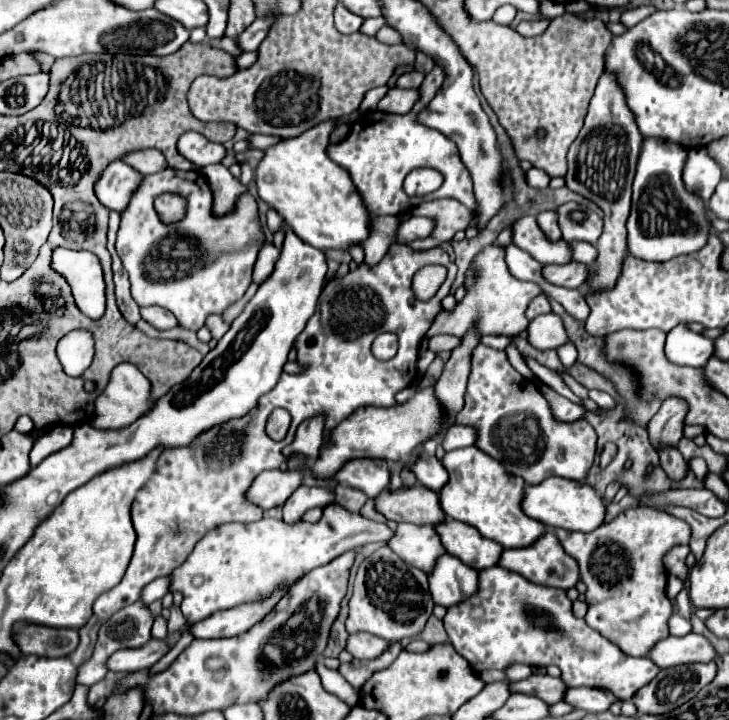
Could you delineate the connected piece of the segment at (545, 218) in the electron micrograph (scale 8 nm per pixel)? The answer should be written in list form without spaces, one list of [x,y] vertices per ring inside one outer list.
[[[546,210],[546,212],[538,214],[538,226],[540,226],[540,230],[548,236],[548,240],[558,240],[558,238],[560,238],[558,214],[554,214],[552,210]]]

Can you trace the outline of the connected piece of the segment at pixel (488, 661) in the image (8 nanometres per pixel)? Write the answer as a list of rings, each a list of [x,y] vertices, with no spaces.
[[[494,566],[488,570],[480,570],[480,590],[472,598],[464,600],[458,606],[448,608],[444,616],[444,628],[456,652],[468,660],[468,664],[476,670],[506,670],[512,664],[528,664],[532,668],[542,666],[558,666],[562,670],[562,680],[570,686],[592,686],[592,688],[606,688],[620,700],[630,700],[642,686],[646,686],[660,670],[648,658],[632,658],[620,652],[616,644],[606,640],[600,632],[592,630],[584,620],[576,618],[572,612],[572,600],[566,596],[564,590],[538,586],[528,582],[520,574],[512,570],[502,570],[502,566]]]

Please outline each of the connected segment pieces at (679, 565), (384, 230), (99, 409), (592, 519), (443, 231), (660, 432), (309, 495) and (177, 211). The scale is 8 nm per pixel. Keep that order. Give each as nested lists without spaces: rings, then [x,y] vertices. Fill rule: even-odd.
[[[674,546],[666,556],[664,556],[664,566],[670,574],[674,574],[676,578],[680,578],[682,582],[686,582],[690,568],[686,564],[686,556],[690,554],[688,546]]]
[[[374,216],[372,218],[372,232],[370,232],[370,238],[364,242],[364,252],[366,252],[364,262],[368,266],[374,266],[384,258],[386,250],[394,242],[398,224],[400,220],[396,216]]]
[[[120,362],[112,374],[108,385],[95,400],[95,416],[92,426],[97,429],[118,429],[128,426],[130,422],[138,420],[150,408],[150,382],[138,370],[138,366],[130,362]]]
[[[550,476],[536,486],[528,486],[524,500],[522,500],[522,510],[530,518],[540,520],[546,526],[564,528],[570,532],[574,532],[574,530],[592,532],[598,526],[602,526],[602,522],[606,518],[606,502],[594,488],[590,488],[590,484],[566,480],[566,478],[558,478],[558,476]]]
[[[446,198],[446,200],[432,200],[432,202],[422,202],[420,206],[416,206],[412,210],[414,216],[426,216],[426,218],[434,218],[434,230],[430,236],[422,238],[422,240],[414,240],[410,246],[414,250],[426,250],[426,248],[436,248],[446,240],[452,240],[452,236],[458,230],[466,230],[472,220],[474,214],[462,206],[458,200]]]
[[[666,398],[660,410],[648,422],[648,432],[654,448],[660,444],[676,446],[678,440],[684,436],[684,420],[686,420],[686,402],[682,398]]]
[[[332,482],[330,488],[316,488],[316,486],[300,486],[286,502],[284,502],[284,520],[286,522],[298,522],[306,510],[314,506],[326,506],[328,502],[334,502],[334,488],[336,482]]]
[[[160,194],[154,200],[154,206],[164,222],[178,222],[184,216],[184,200],[176,194]]]

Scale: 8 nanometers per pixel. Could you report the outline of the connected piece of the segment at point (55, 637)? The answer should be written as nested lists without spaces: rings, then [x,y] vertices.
[[[16,626],[14,640],[22,654],[36,656],[66,656],[78,646],[78,632],[72,628],[46,626]]]

